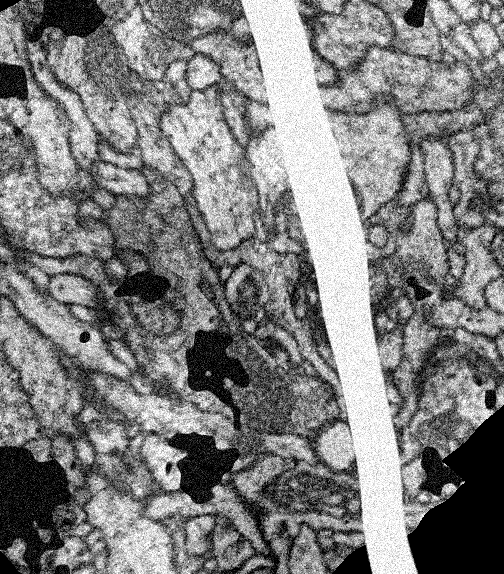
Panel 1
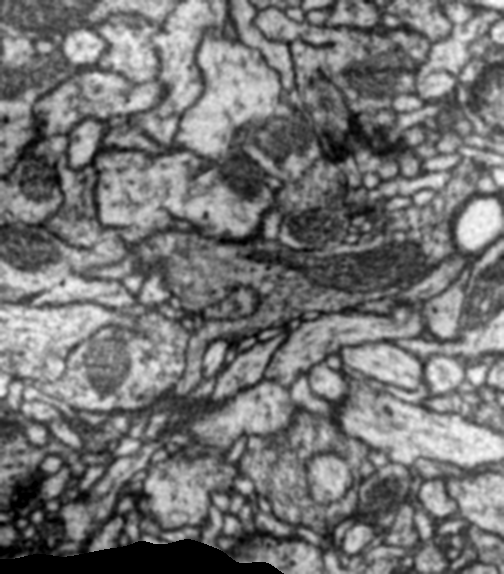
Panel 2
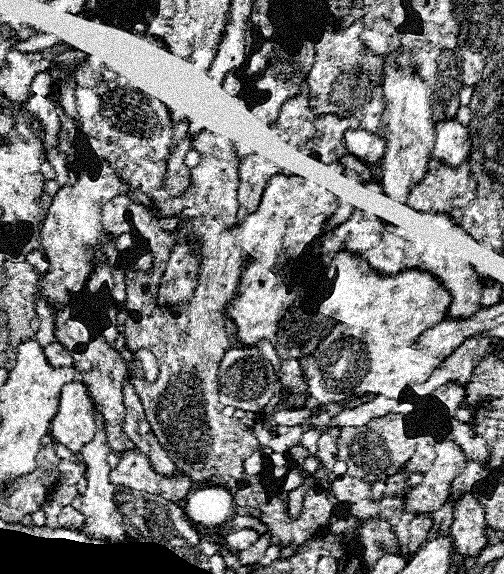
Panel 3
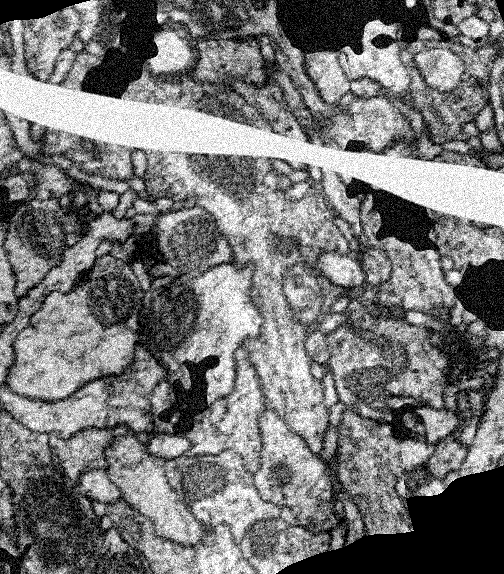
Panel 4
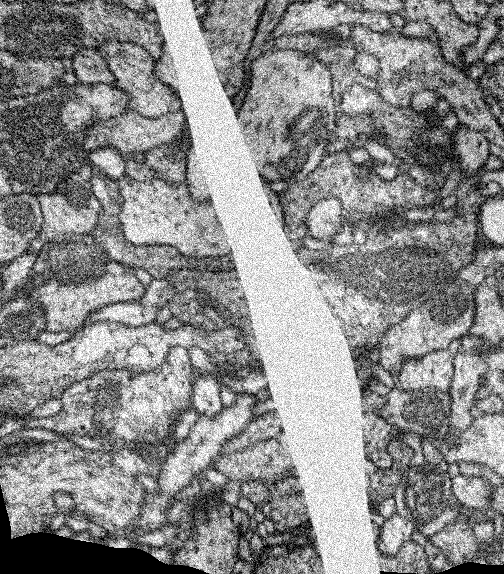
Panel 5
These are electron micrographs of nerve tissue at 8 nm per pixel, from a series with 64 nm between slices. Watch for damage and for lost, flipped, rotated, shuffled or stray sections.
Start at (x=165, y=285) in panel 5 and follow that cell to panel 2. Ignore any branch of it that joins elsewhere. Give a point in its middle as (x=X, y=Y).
(x=154, y=292)

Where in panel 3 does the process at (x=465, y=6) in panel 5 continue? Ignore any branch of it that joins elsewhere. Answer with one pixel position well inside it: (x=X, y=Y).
(x=420, y=526)

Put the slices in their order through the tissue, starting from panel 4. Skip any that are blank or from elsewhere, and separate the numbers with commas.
4, 3, 2, 1, 5

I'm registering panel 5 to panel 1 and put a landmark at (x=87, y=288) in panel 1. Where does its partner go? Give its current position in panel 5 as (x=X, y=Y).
(x=207, y=376)

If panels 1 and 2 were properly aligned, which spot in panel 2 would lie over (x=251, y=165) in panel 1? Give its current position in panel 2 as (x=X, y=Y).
(x=187, y=156)

